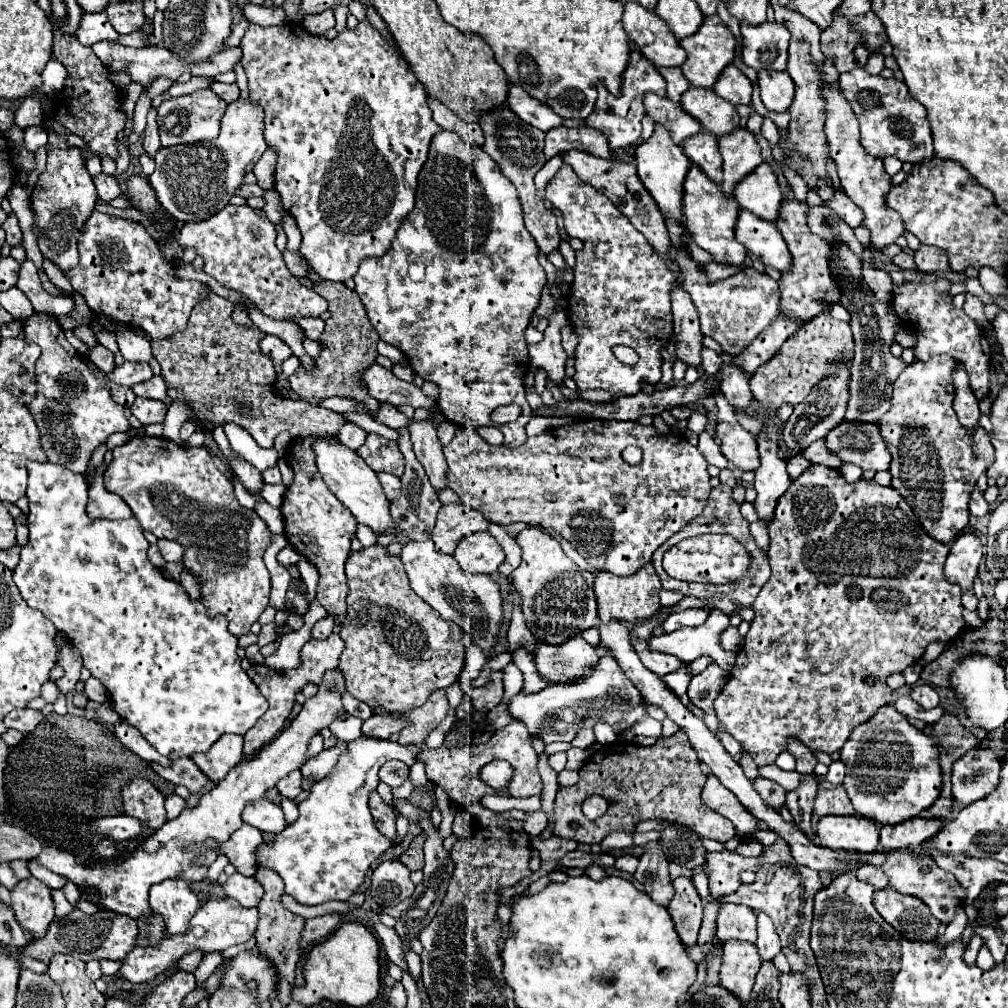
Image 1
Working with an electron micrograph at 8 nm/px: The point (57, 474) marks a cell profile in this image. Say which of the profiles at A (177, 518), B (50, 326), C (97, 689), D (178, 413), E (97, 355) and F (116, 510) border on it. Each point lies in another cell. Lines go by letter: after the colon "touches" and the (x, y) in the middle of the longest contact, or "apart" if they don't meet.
A: touches (218, 615)
B: touches (66, 468)
C: touches (103, 685)
D: apart
E: apart
F: touches (99, 518)

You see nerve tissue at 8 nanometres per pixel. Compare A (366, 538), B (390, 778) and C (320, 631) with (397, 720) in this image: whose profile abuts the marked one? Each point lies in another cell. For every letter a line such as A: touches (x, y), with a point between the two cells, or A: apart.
A: apart
B: apart
C: apart

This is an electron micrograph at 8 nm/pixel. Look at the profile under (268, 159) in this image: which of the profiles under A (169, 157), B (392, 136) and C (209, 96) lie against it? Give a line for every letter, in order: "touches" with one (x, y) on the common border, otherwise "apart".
A: touches (259, 158)
B: touches (275, 164)
C: apart

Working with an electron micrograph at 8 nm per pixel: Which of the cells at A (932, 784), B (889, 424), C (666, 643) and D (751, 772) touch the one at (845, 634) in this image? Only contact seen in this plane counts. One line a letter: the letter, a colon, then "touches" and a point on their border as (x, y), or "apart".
A: touches (861, 724)
B: touches (917, 517)
C: touches (733, 664)
D: touches (751, 759)

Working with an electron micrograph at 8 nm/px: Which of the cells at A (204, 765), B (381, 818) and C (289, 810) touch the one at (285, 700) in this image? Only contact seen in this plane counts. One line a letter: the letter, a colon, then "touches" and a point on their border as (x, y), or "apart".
A: touches (242, 746)
B: apart
C: apart

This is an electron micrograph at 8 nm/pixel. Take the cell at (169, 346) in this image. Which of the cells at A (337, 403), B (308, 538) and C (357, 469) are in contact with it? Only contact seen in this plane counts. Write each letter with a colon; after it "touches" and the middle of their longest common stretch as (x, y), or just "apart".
A: touches (326, 408)
B: touches (304, 436)
C: touches (323, 436)

